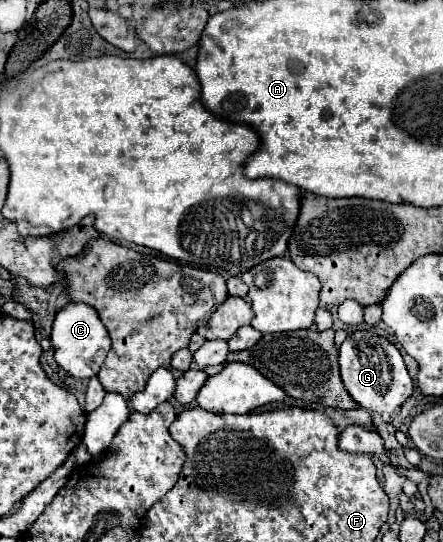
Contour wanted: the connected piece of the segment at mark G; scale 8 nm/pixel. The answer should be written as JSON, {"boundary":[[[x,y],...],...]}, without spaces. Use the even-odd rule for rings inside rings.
{"boundary":[[[353,331],[339,347],[339,365],[341,379],[349,395],[371,413],[387,415],[393,409],[401,407],[413,393],[413,381],[407,373],[399,349],[373,331]]]}

